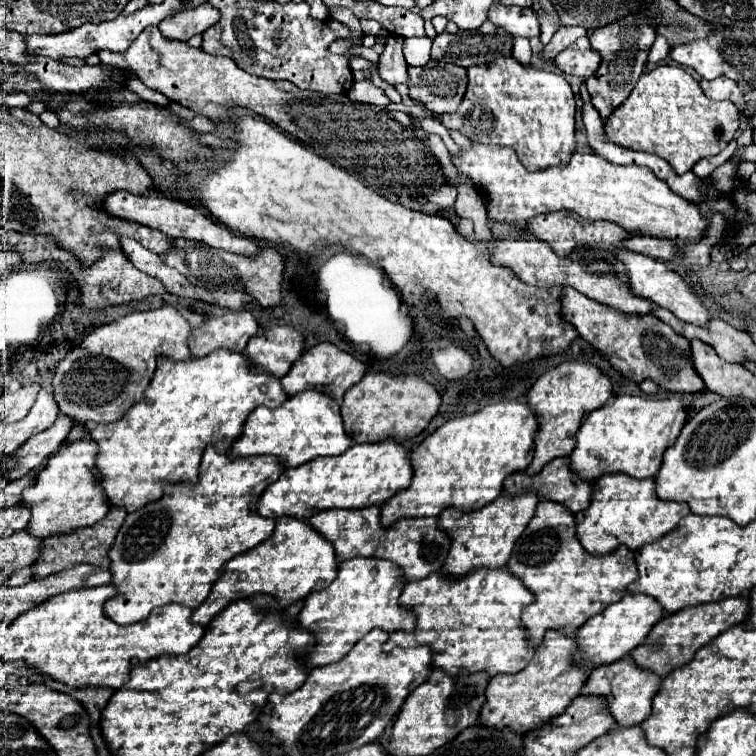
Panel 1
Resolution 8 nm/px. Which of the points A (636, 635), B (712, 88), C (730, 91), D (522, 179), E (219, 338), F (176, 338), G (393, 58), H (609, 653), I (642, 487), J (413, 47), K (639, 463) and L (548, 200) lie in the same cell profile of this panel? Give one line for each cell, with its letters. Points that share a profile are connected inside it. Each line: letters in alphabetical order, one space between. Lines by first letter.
A H
B C
D L
E
F
G
I
J
K

